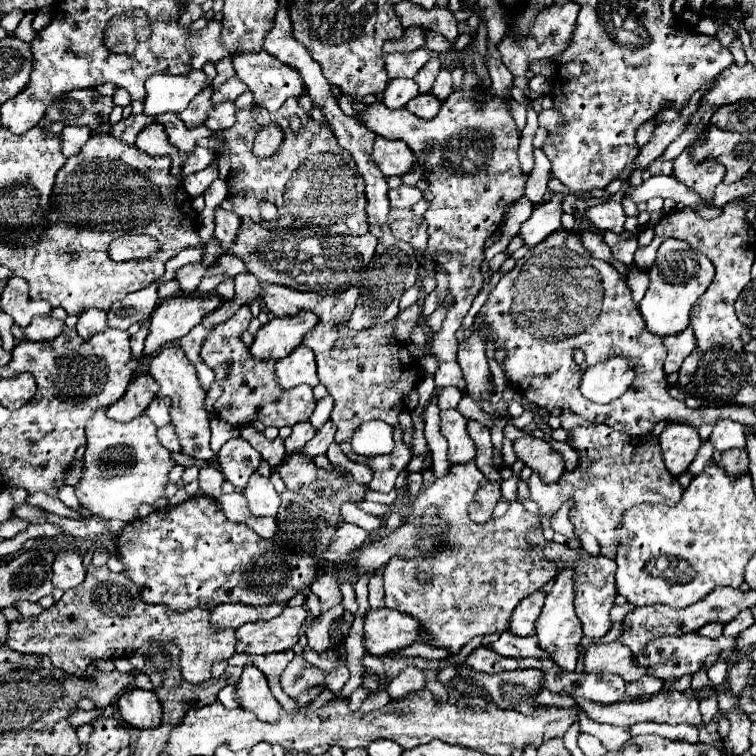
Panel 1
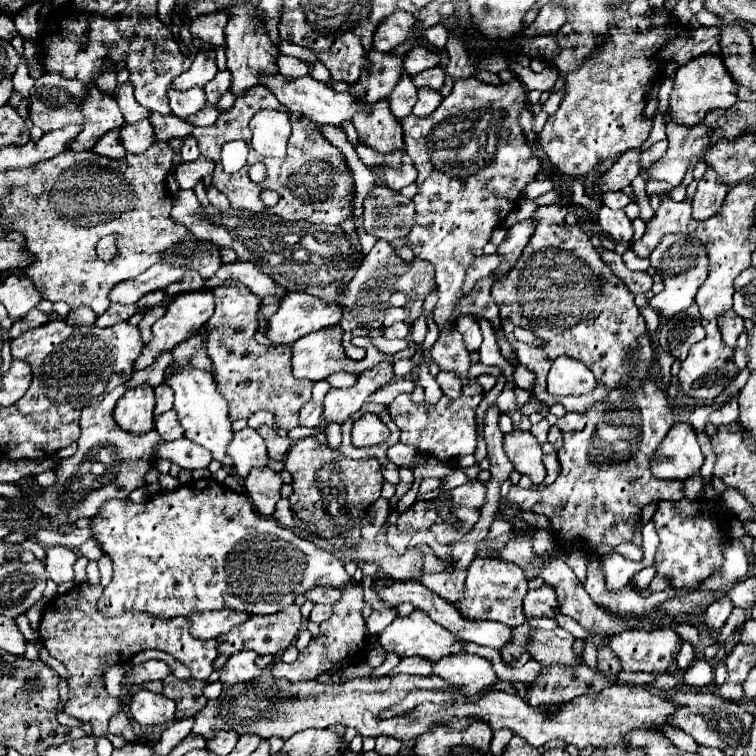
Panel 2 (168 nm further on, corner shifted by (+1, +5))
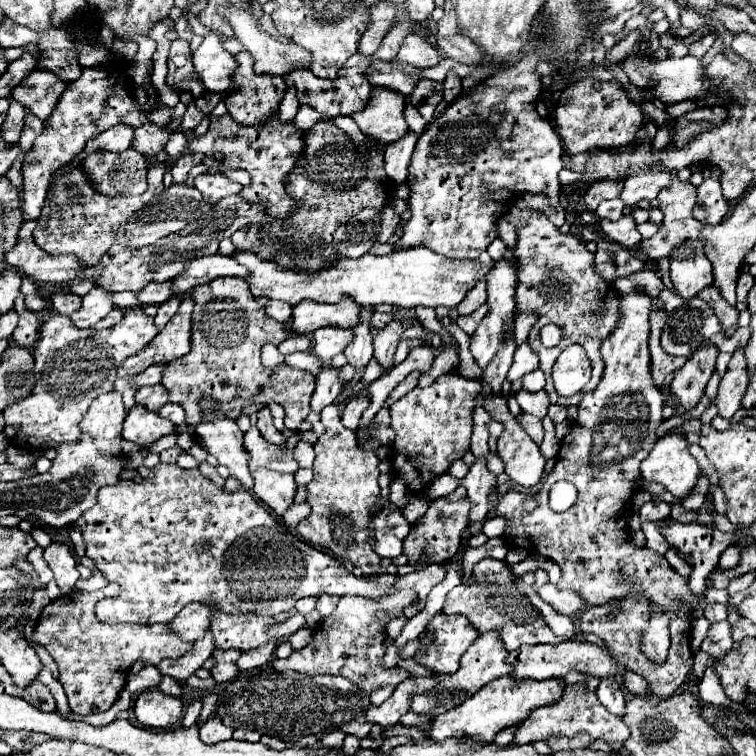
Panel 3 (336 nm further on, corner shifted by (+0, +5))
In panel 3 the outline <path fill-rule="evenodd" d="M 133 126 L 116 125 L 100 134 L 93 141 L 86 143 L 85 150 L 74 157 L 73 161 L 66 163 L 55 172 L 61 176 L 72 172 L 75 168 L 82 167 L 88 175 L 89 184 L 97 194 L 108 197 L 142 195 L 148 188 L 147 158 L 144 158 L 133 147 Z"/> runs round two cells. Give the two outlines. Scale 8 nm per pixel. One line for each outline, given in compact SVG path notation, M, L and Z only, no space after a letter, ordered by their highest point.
M116 125L111 126L109 130L100 134L93 141L86 143L85 150L74 157L73 161L66 163L55 172L55 176L61 176L67 172L72 172L86 161L87 155L94 151L105 151L113 153L122 153L133 147L134 128L133 126Z
M134 147L122 153L94 151L81 167L97 194L108 197L142 195L148 188L147 158Z

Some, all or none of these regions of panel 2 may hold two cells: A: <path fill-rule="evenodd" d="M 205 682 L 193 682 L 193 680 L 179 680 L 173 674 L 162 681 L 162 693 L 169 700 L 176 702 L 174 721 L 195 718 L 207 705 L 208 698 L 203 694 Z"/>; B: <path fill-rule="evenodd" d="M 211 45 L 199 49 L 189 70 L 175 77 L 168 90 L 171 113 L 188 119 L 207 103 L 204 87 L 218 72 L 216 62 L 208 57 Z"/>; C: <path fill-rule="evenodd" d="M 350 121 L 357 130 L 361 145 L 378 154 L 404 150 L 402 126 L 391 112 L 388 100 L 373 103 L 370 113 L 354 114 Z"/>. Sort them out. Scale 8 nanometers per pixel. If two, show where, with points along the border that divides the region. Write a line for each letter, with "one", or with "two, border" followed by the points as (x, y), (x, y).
A: one
B: two, border (171, 87), (179, 91), (196, 86), (203, 88)
C: one

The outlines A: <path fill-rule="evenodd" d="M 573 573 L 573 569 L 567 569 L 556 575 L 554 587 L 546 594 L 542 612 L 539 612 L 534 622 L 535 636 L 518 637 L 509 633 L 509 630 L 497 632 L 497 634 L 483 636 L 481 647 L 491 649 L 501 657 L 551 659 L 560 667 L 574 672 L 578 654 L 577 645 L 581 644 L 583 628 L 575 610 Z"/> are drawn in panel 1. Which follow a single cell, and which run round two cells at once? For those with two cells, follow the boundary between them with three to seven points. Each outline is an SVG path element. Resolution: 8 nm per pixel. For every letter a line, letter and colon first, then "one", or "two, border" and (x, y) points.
A: two, border (534, 637), (537, 639), (537, 644), (551, 658)

